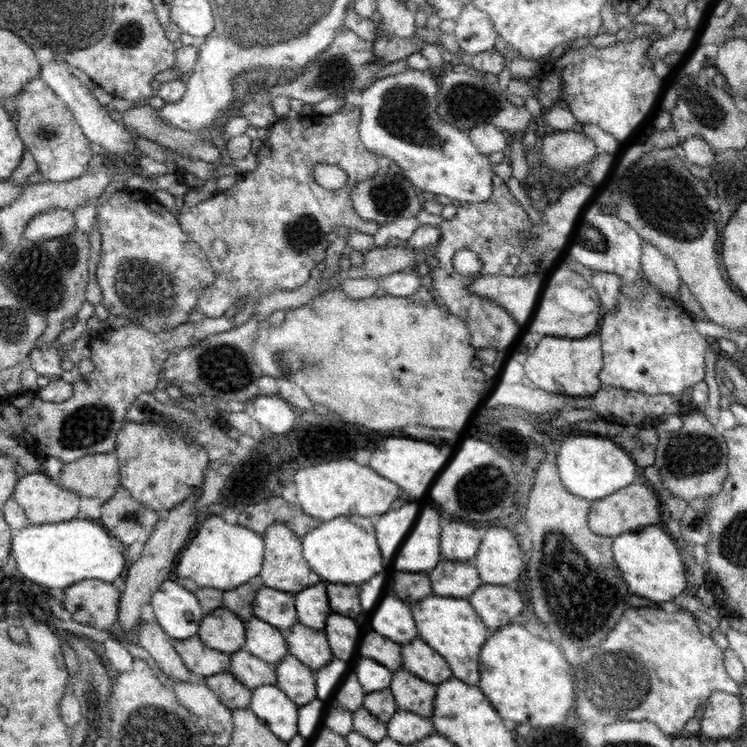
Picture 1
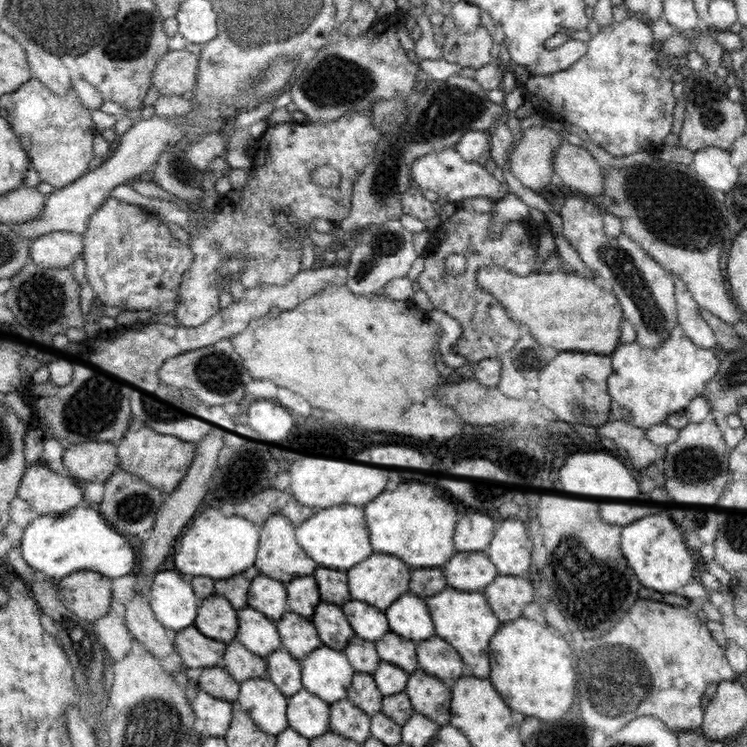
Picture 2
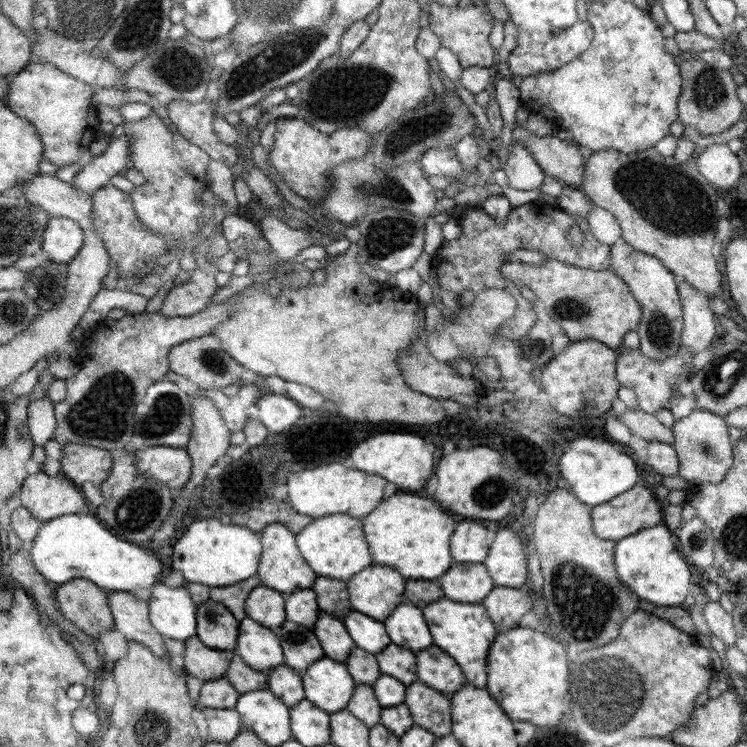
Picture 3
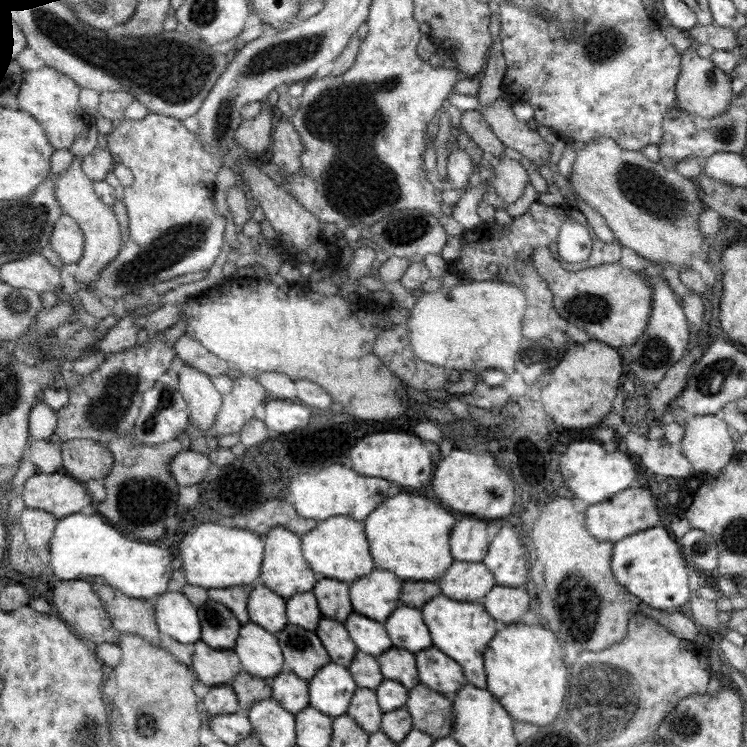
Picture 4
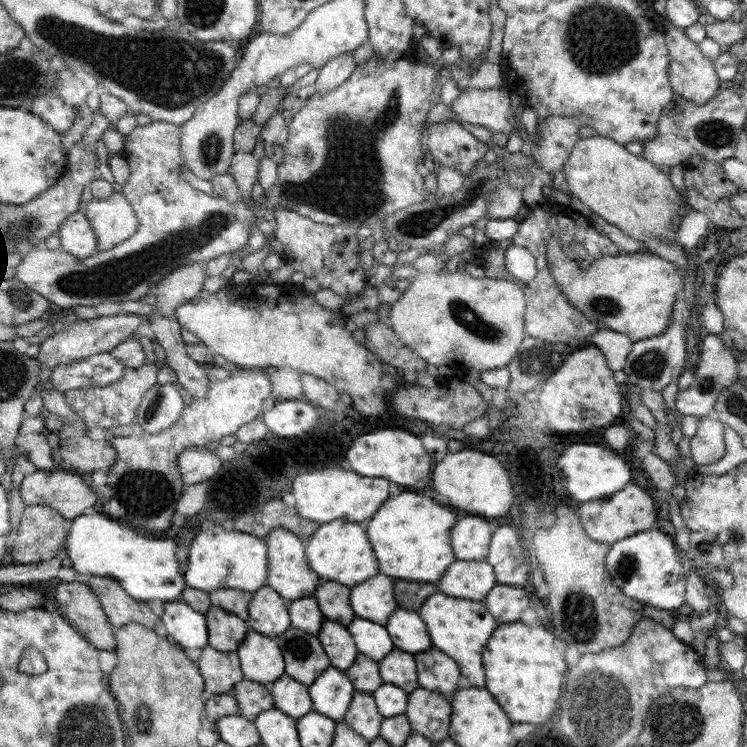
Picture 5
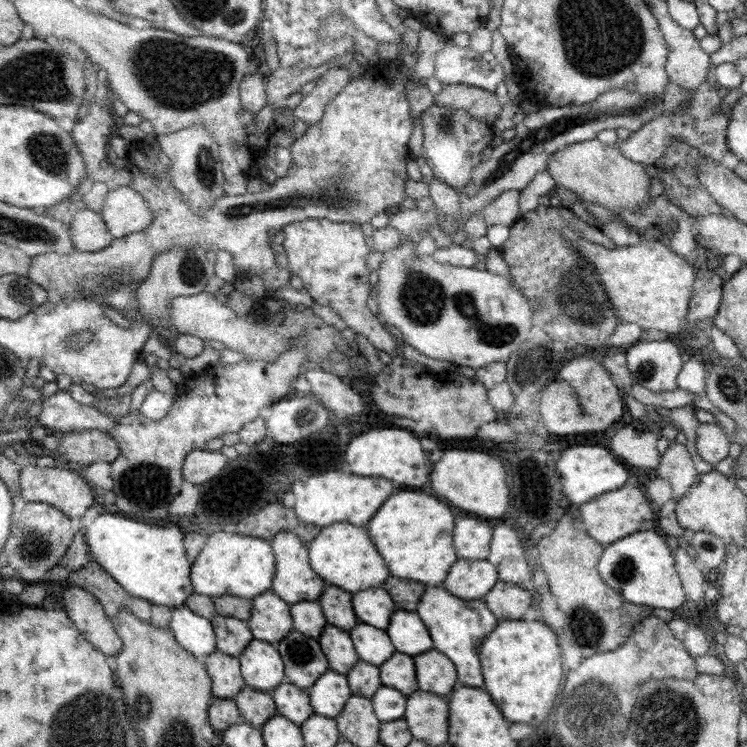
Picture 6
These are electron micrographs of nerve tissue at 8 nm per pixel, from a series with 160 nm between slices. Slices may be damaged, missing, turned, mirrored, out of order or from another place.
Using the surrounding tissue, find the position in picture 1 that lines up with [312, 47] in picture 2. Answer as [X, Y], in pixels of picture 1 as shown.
[317, 45]

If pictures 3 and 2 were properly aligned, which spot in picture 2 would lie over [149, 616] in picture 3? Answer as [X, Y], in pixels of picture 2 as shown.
[151, 608]

